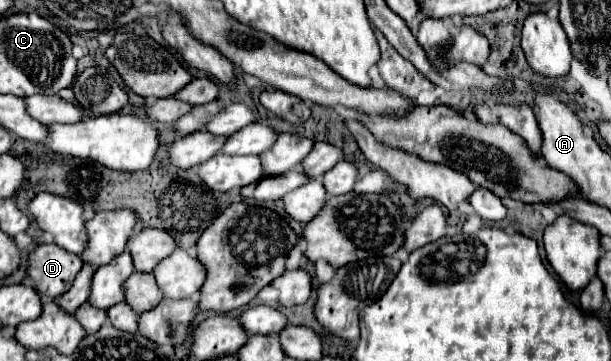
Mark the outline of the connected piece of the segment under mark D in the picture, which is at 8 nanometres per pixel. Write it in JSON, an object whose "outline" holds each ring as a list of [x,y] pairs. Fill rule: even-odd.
{"outline":[[[40,244],[28,256],[28,276],[34,280],[36,290],[50,298],[68,292],[82,266],[80,256],[66,252],[56,244]]]}

